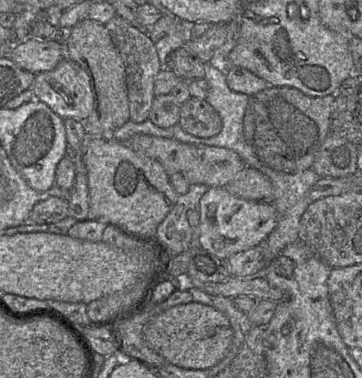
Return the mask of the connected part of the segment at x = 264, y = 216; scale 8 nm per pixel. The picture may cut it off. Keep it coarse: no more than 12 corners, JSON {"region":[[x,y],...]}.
{"region":[[211,187],[199,203],[199,245],[220,259],[259,245],[272,204]]}

